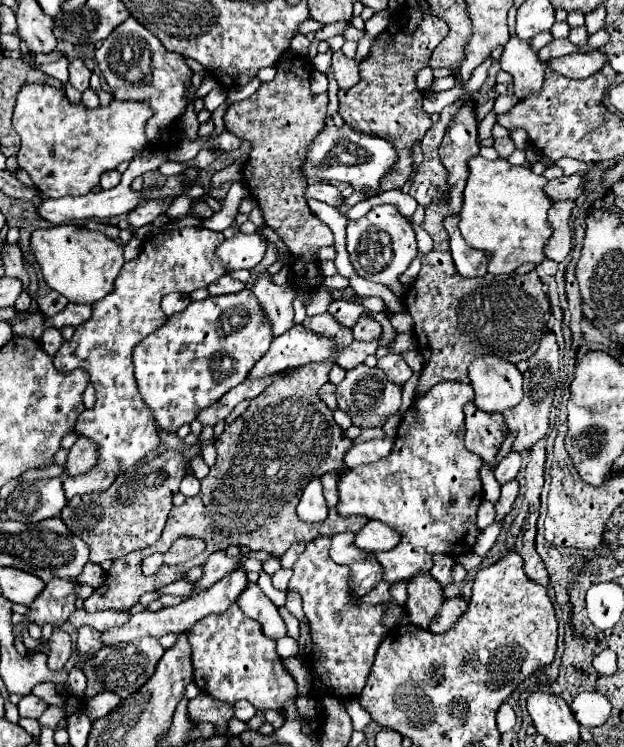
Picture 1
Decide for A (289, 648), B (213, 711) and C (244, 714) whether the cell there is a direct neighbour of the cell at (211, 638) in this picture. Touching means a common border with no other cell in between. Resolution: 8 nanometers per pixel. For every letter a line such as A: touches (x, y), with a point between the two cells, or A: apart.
A: touches (277, 652)
B: touches (217, 698)
C: touches (249, 702)

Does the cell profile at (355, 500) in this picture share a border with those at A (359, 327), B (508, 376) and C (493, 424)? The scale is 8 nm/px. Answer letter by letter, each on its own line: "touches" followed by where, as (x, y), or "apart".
A: apart
B: touches (472, 389)
C: touches (464, 433)

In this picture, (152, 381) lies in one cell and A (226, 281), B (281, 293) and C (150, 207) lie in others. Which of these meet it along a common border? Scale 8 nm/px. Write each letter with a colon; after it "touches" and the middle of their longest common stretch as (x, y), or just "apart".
A: touches (227, 294)
B: touches (264, 311)
C: apart

